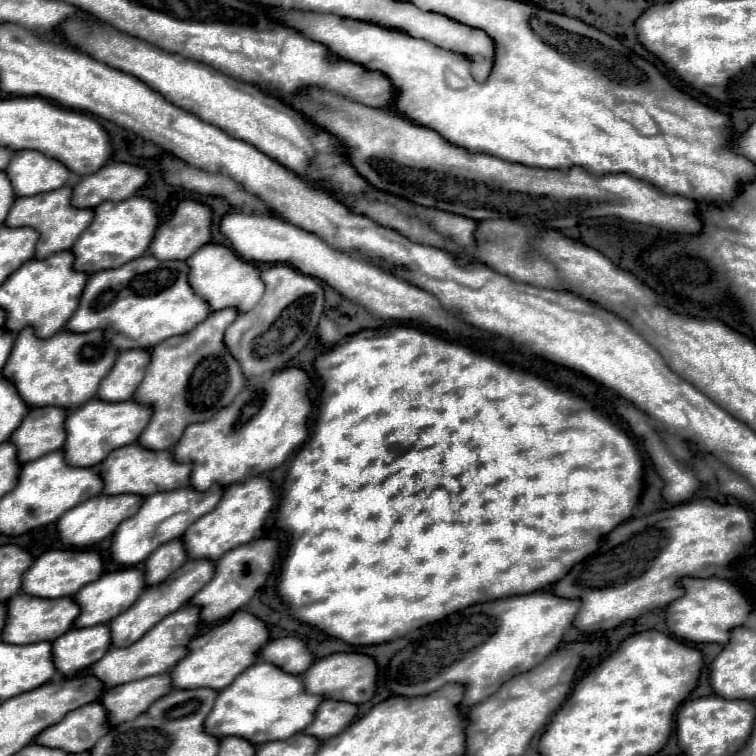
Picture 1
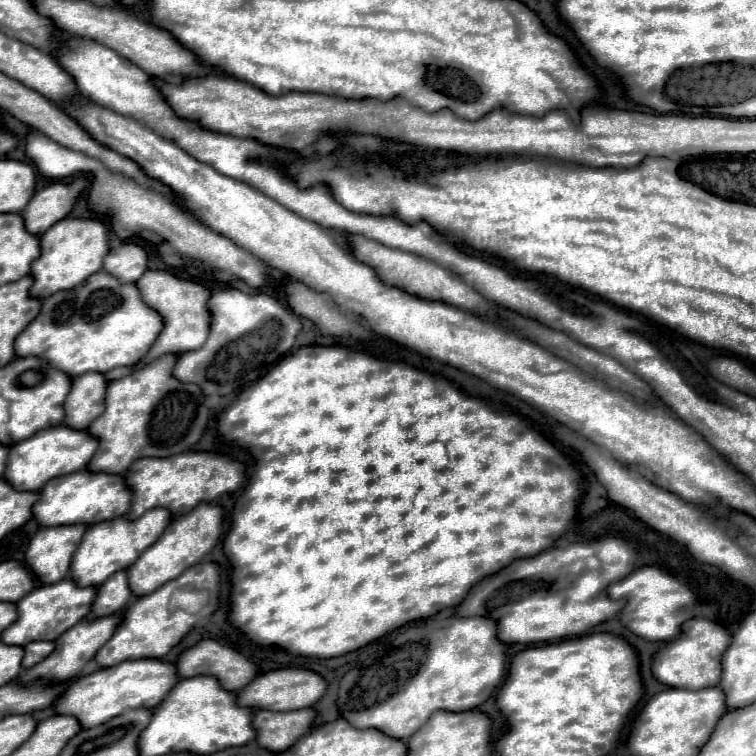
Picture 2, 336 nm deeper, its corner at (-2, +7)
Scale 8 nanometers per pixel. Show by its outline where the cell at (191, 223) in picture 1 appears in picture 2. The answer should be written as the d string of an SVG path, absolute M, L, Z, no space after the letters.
M121 243L103 259L103 271L113 275L119 283L135 283L147 269L147 253L133 243Z

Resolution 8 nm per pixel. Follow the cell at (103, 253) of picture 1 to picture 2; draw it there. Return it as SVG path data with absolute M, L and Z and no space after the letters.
M63 219L39 237L39 245L41 255L31 263L33 285L29 295L35 299L45 299L53 293L77 287L83 279L99 271L103 265L103 255L109 251L107 227L97 219Z

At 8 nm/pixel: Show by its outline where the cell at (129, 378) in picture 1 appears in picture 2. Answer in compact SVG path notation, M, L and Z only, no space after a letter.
M79 375L79 379L71 381L71 391L63 403L65 419L63 425L71 429L87 429L89 423L103 411L103 387L107 387L107 379L103 375Z

